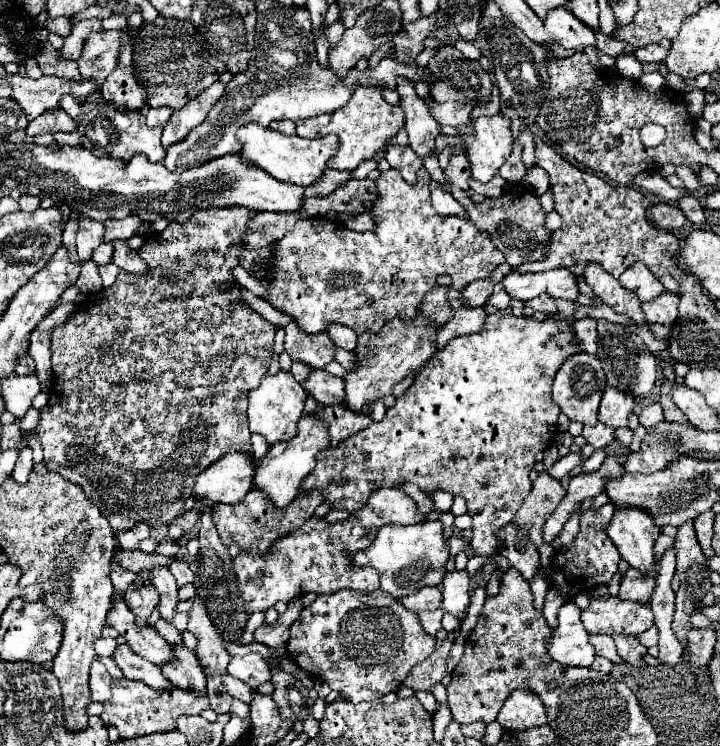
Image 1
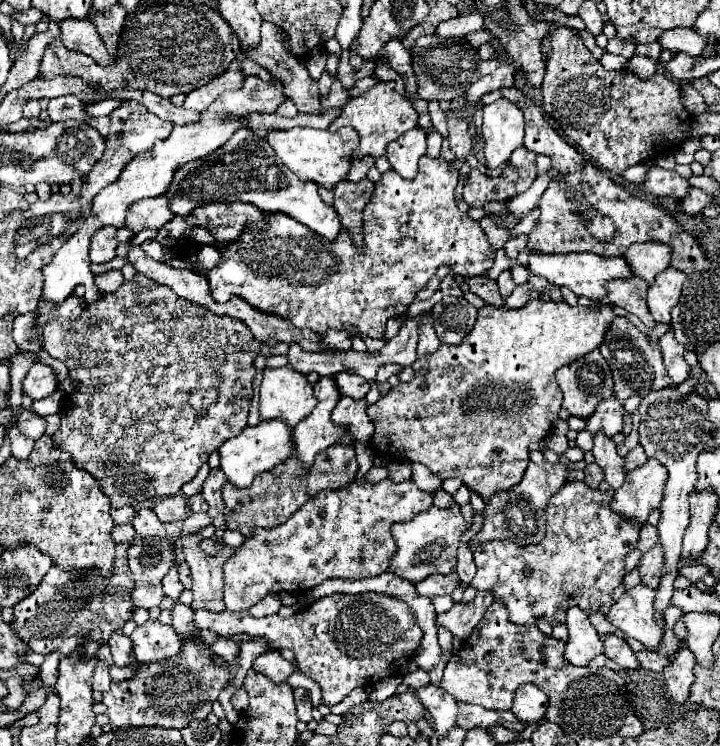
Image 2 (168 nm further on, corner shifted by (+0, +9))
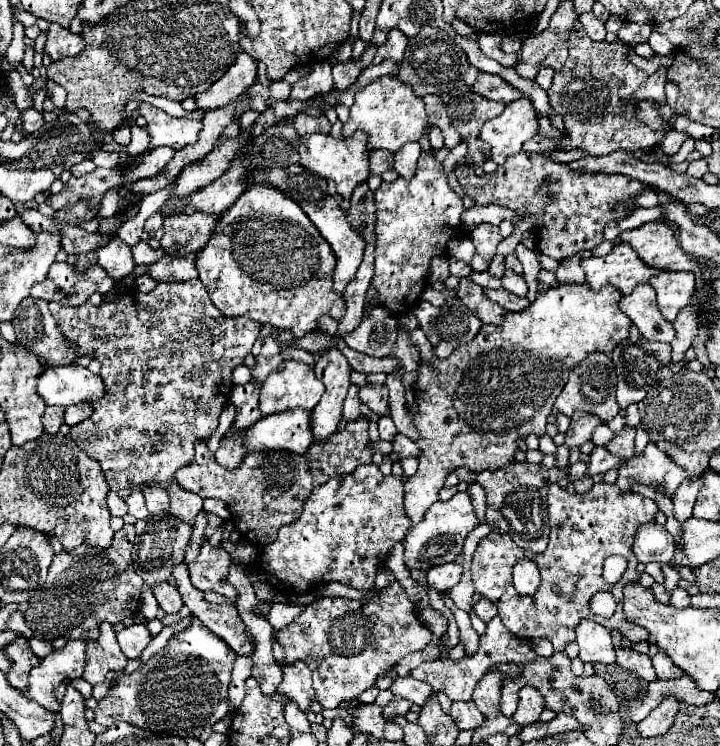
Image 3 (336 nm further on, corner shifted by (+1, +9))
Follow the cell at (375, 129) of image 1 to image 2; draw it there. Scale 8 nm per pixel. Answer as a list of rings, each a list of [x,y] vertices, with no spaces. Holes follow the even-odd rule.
[[[379,82],[369,92],[359,94],[355,98],[351,96],[343,106],[341,114],[329,124],[329,130],[335,132],[341,126],[351,126],[359,134],[361,142],[359,148],[353,152],[353,158],[363,158],[363,156],[379,158],[385,154],[385,148],[391,140],[399,138],[403,132],[417,126],[417,112],[411,106],[411,102],[405,100],[405,96],[401,96],[399,92],[395,92],[395,88],[391,88],[389,82]]]

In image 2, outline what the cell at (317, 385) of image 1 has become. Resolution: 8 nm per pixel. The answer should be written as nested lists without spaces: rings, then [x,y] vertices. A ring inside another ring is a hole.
[[[339,372],[333,376],[337,388],[339,388],[339,394],[341,396],[349,396],[353,400],[361,400],[365,398],[367,390],[369,390],[369,382],[357,374],[351,374],[351,372]]]

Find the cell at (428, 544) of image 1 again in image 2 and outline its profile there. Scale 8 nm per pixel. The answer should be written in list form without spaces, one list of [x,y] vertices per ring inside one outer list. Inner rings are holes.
[[[459,506],[451,508],[429,508],[427,512],[415,516],[411,522],[393,524],[391,536],[395,540],[395,554],[389,562],[389,570],[413,584],[425,580],[431,574],[449,574],[455,570],[457,564],[457,546],[461,540],[461,534],[469,528],[469,524],[463,520]]]

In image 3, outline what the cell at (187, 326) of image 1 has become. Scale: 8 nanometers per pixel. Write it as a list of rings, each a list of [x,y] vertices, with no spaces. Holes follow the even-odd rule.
[[[158,282],[156,290],[150,294],[142,294],[142,292],[126,292],[122,296],[120,304],[100,304],[94,306],[89,300],[78,307],[64,306],[58,302],[50,302],[50,312],[54,316],[54,320],[58,322],[58,328],[62,328],[64,336],[74,340],[74,344],[78,344],[78,352],[82,352],[82,356],[86,356],[88,352],[96,352],[96,360],[102,362],[102,378],[106,378],[106,396],[102,400],[98,400],[98,404],[92,404],[94,414],[90,418],[86,418],[84,422],[72,426],[70,430],[70,438],[76,440],[76,444],[94,460],[98,460],[110,490],[118,492],[120,496],[126,496],[126,492],[130,492],[134,486],[142,486],[142,484],[156,484],[156,482],[170,482],[174,478],[174,472],[182,466],[188,464],[194,458],[194,442],[196,440],[204,440],[208,442],[210,436],[216,432],[218,428],[218,418],[220,412],[224,408],[224,404],[228,402],[230,390],[232,390],[232,370],[242,364],[242,358],[252,350],[254,342],[260,336],[260,326],[252,320],[226,320],[226,316],[222,316],[222,312],[210,302],[208,292],[204,288],[202,282],[182,282],[182,284],[164,284]]]

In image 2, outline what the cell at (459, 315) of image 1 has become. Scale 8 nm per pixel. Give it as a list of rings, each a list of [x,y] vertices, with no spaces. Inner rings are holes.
[[[445,296],[439,304],[433,306],[433,316],[433,328],[439,340],[445,344],[461,344],[475,324],[477,308],[473,308],[465,298]]]

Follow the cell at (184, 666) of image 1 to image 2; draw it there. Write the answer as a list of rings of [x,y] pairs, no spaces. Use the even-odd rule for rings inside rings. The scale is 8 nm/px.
[[[153,620],[137,626],[131,634],[131,640],[135,648],[135,658],[143,664],[175,658],[183,650],[183,640],[177,636],[175,628]]]

